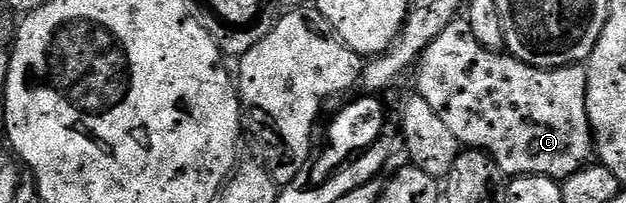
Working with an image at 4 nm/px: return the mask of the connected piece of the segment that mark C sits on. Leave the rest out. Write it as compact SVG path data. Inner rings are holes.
M458 17L424 50L418 60L419 67L415 88L418 94L442 117L461 148L489 155L501 175L541 175L563 181L589 166L594 144L586 109L588 72L583 66L531 67L513 55L483 47L473 37L467 18Z

